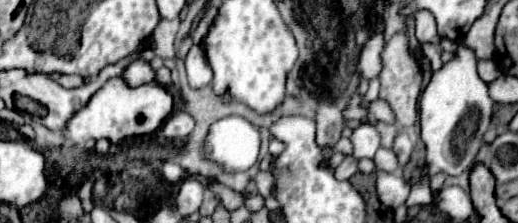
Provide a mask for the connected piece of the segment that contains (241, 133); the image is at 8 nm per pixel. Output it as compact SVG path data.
M229 115L211 125L207 135L207 157L227 171L247 171L259 159L259 143L259 129L239 115Z

